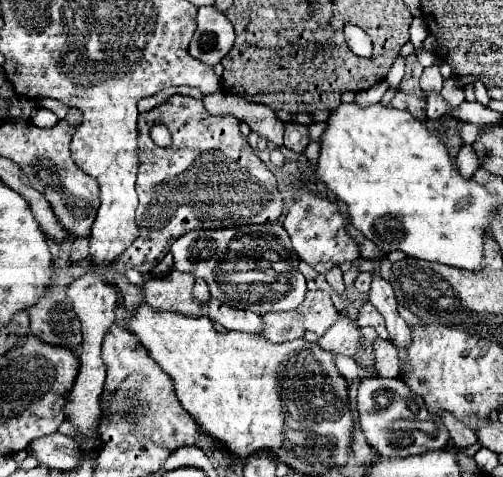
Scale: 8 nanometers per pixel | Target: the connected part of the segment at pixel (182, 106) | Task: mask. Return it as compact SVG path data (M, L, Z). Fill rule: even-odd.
M174 94L168 102L140 114L138 118L138 210L136 224L140 228L140 236L126 248L118 260L114 260L114 268L118 272L126 272L130 268L146 274L150 272L170 250L170 242L180 238L190 230L206 230L206 228L228 228L228 226L244 226L244 224L268 224L276 222L282 214L282 196L270 168L256 156L248 140L242 136L238 128L240 120L234 116L212 116L206 112L200 100L190 96ZM162 124L170 130L172 144L160 148L150 138L152 126Z

